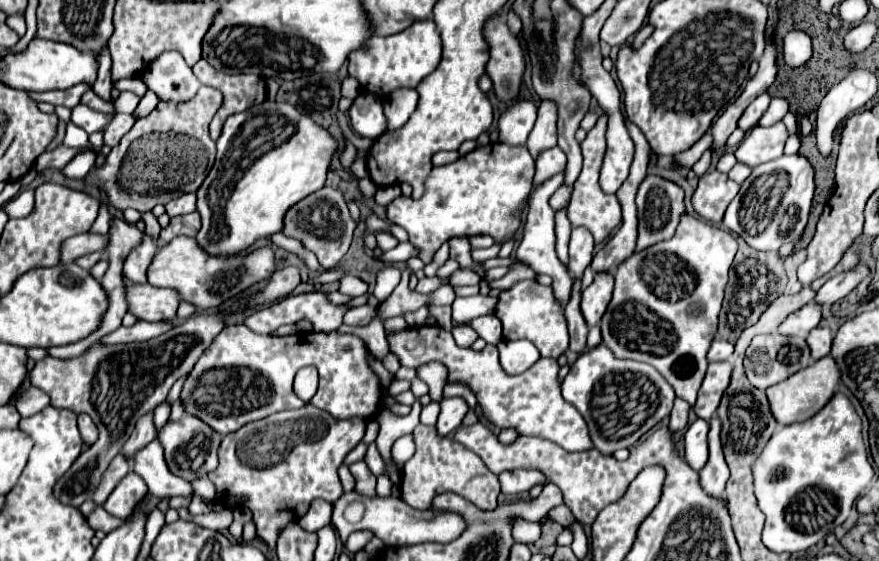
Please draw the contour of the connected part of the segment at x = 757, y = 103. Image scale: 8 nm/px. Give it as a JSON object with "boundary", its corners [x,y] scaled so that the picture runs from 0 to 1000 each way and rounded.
{"boundary":[[[873,164],[866,168],[863,175],[859,175],[859,178],[850,189],[850,196],[845,200],[845,207],[841,210],[841,228],[850,235],[850,232],[868,207],[868,200],[875,193],[875,182],[877,182],[877,171],[875,171]]]}

